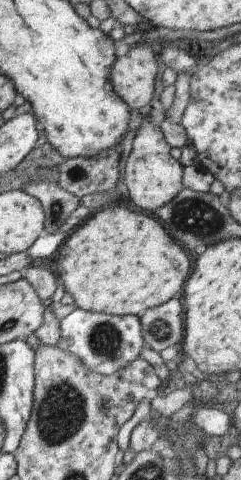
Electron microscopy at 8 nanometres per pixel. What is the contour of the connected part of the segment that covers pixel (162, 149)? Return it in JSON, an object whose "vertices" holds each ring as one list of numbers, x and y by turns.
{"vertices":[[151,120,144,122,142,125,143,126,136,126,137,132,133,140,132,151,126,161,125,176,123,177,127,189,125,196,136,206,140,207,140,209,143,209,143,211,156,213,160,207,168,205,168,203,172,201,172,198,176,197,176,195,184,189,182,179,183,167,194,165,196,149,194,149,189,142,184,143,181,147,182,155,177,160,170,154,171,147,166,143,166,139,164,139,164,135,162,135,162,129,158,127,158,124]]}

